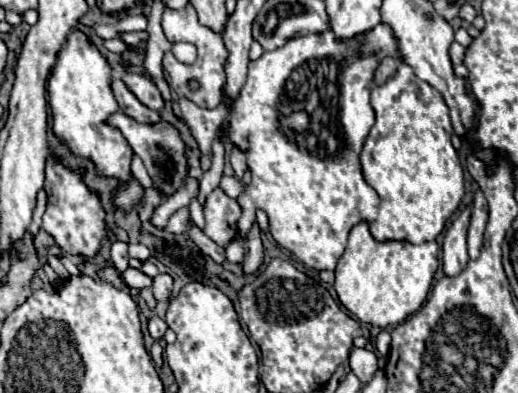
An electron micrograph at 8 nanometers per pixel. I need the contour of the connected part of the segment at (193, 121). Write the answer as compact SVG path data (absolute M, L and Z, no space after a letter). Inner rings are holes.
M180 98L178 100L180 108L182 108L182 116L190 126L190 132L198 144L200 150L200 166L206 171L210 168L210 160L212 160L212 142L216 136L218 126L224 122L224 118L228 116L226 112L226 104L218 106L218 108L200 108L194 102Z

